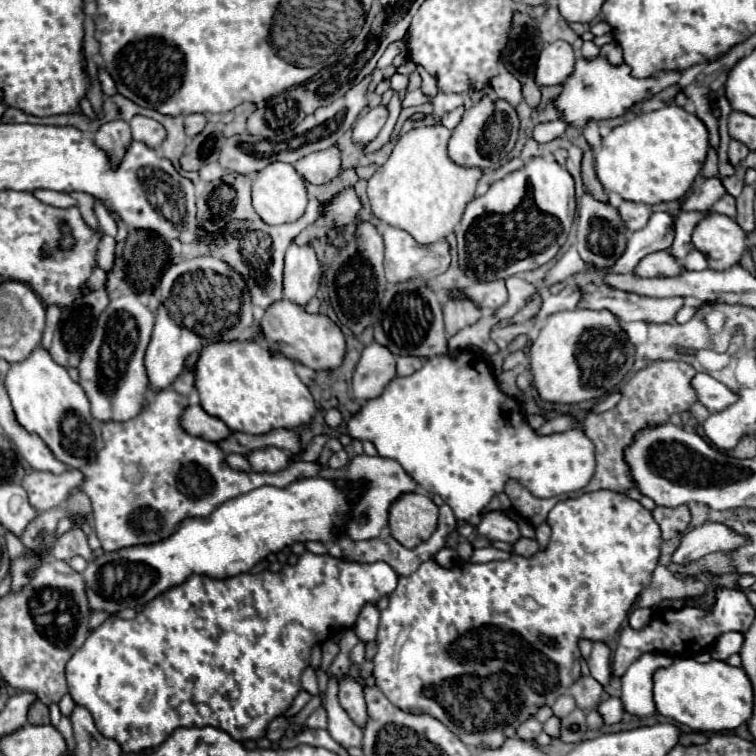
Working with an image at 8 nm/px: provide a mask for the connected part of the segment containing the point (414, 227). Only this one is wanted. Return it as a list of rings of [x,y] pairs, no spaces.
[[[442,124],[422,126],[422,128],[416,128],[416,130],[402,134],[400,140],[396,142],[388,162],[382,168],[378,168],[378,172],[368,180],[368,200],[370,200],[372,212],[382,222],[386,222],[394,228],[406,230],[420,244],[438,242],[456,230],[466,204],[474,198],[476,182],[482,176],[480,168],[462,168],[448,158],[446,142],[450,136],[452,136],[452,132],[448,128],[444,128]]]

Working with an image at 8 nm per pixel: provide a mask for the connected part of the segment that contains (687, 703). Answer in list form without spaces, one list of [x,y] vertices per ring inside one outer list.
[[[676,658],[668,668],[658,668],[652,674],[656,712],[668,716],[680,724],[700,732],[734,730],[750,718],[752,712],[752,684],[742,672],[722,660],[710,660],[706,664],[694,658]]]

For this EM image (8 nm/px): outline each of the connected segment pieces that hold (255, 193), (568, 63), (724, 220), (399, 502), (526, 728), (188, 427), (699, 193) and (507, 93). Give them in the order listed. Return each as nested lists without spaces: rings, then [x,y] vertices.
[[[284,162],[268,164],[268,166],[266,166],[262,172],[258,172],[256,178],[254,178],[254,184],[252,184],[252,204],[254,204],[254,210],[258,212],[258,216],[260,216],[266,224],[296,222],[296,220],[304,214],[306,204],[308,204],[302,176],[294,170],[292,164],[284,164]]]
[[[556,40],[540,52],[536,82],[540,86],[564,84],[566,78],[574,72],[574,64],[576,64],[576,56],[572,46],[564,40]]]
[[[708,212],[692,232],[692,246],[708,258],[712,270],[726,270],[738,264],[746,252],[746,232],[736,220]]]
[[[418,492],[398,496],[388,514],[392,536],[406,548],[414,548],[422,540],[428,540],[438,524],[438,506]]]
[[[532,716],[530,720],[524,720],[524,722],[518,726],[516,736],[522,738],[522,740],[534,740],[540,732],[542,732],[542,724]]]
[[[190,404],[184,408],[182,416],[180,416],[180,426],[184,432],[210,440],[210,442],[220,442],[222,438],[226,438],[230,434],[228,426],[218,420],[216,416],[210,416],[200,404]]]
[[[714,176],[714,178],[706,178],[702,182],[702,186],[690,194],[690,198],[696,198],[694,210],[706,210],[708,206],[711,208],[724,194],[726,194],[726,188],[724,188],[722,180],[718,176]]]
[[[502,68],[500,74],[490,80],[490,86],[496,90],[498,98],[506,100],[508,104],[512,104],[512,106],[520,104],[520,100],[522,100],[522,86],[506,68]]]

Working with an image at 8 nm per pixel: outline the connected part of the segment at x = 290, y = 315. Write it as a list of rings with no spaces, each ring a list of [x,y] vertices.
[[[278,300],[274,302],[262,322],[260,328],[266,336],[266,340],[272,344],[274,352],[280,352],[296,362],[302,362],[304,366],[312,370],[334,370],[342,364],[346,354],[346,338],[342,330],[324,314],[308,314],[302,306],[290,302],[290,300]]]

